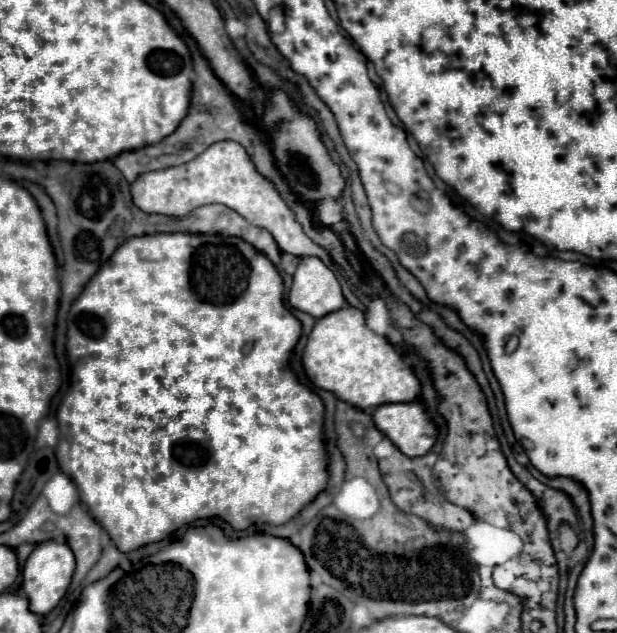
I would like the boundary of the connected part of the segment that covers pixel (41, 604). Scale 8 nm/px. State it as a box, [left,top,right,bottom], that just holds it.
[23,540,75,616]

